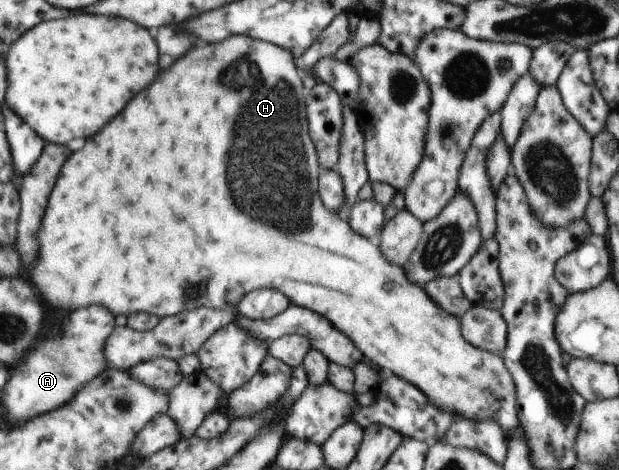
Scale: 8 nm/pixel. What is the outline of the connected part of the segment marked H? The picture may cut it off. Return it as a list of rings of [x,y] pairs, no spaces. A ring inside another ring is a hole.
[[[236,34],[220,43],[192,49],[192,53],[188,53],[184,59],[178,59],[170,71],[162,71],[160,79],[156,79],[156,83],[152,83],[148,91],[140,91],[140,95],[136,95],[136,99],[132,99],[132,103],[128,103],[128,107],[116,119],[112,119],[112,123],[108,123],[108,127],[104,127],[104,131],[100,131],[96,139],[88,139],[82,149],[72,153],[68,167],[64,167],[64,175],[60,175],[60,183],[55,183],[56,191],[51,191],[52,199],[47,199],[48,215],[43,215],[44,227],[39,227],[40,261],[35,261],[24,273],[30,271],[32,283],[40,287],[42,299],[54,311],[62,309],[62,313],[68,313],[78,307],[96,303],[110,307],[114,315],[122,313],[129,316],[136,312],[146,312],[160,319],[197,307],[236,309],[247,293],[266,289],[270,285],[272,289],[286,293],[292,303],[324,315],[345,336],[350,335],[356,347],[364,353],[365,359],[384,369],[390,369],[390,373],[416,385],[441,412],[456,413],[474,422],[492,419],[502,427],[504,433],[512,433],[520,425],[516,413],[517,393],[511,371],[508,371],[502,356],[470,345],[462,337],[463,333],[460,333],[460,317],[446,313],[425,288],[406,275],[402,266],[391,264],[378,246],[368,238],[356,234],[345,217],[330,211],[322,203],[319,196],[319,175],[322,168],[309,134],[305,108],[307,89],[302,85],[303,76],[298,71],[295,60],[291,51],[278,47],[275,43]],[[234,187],[240,187],[240,193],[236,193]]]

